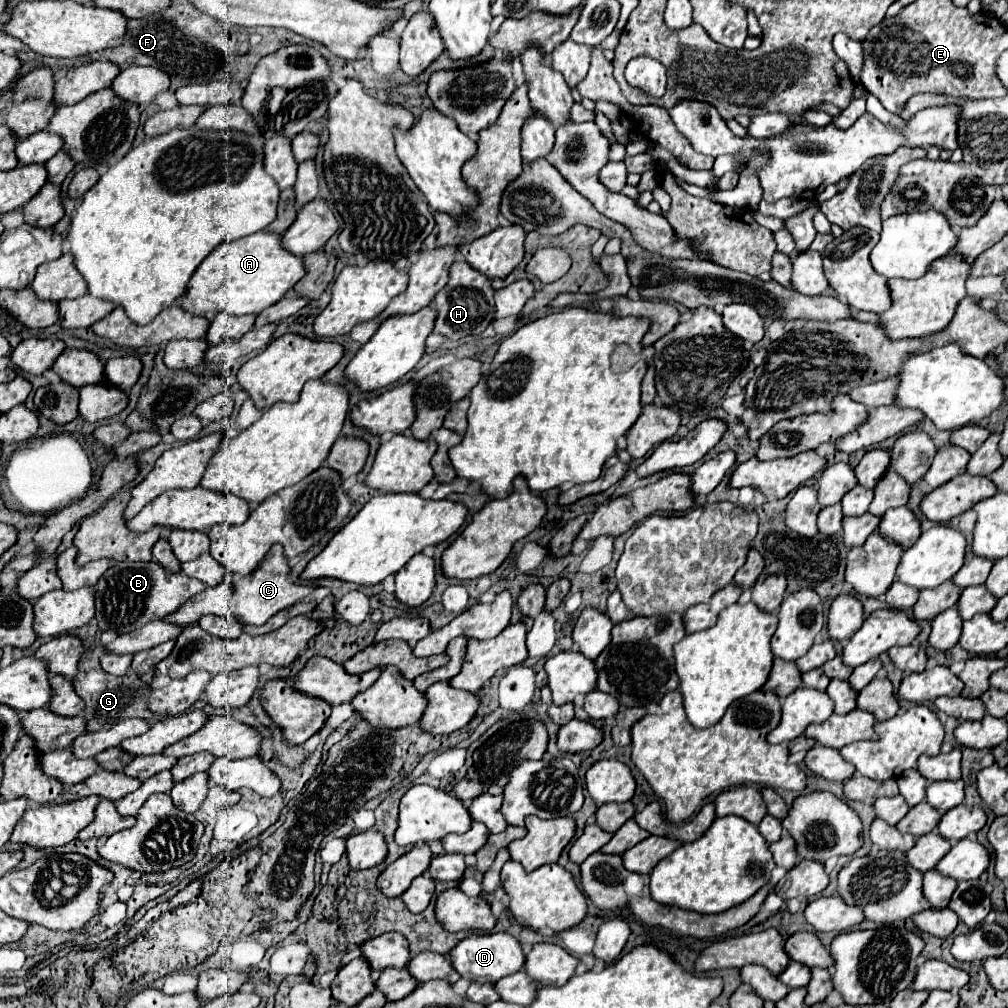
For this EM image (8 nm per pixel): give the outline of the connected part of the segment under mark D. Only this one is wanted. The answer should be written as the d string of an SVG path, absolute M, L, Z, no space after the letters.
M483 932L483 934L471 934L463 938L451 952L449 952L451 966L459 972L461 978L469 982L485 982L495 984L503 976L515 974L523 968L525 956L521 952L519 942L507 934L507 932Z

